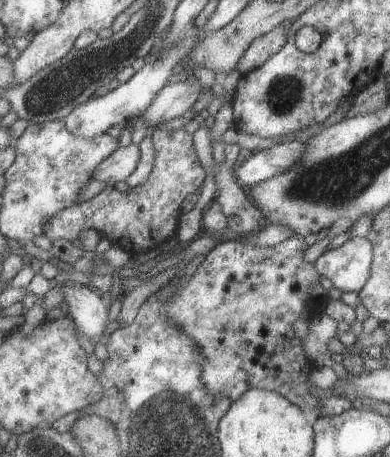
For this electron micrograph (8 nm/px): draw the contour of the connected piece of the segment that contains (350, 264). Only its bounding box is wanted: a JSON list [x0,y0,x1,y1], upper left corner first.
[313,238,372,293]

